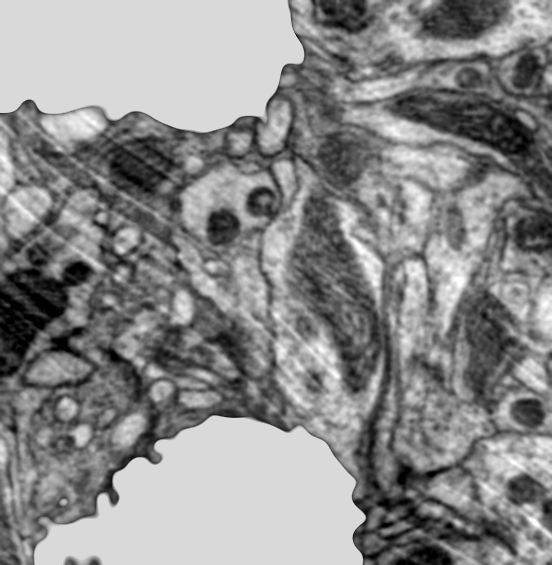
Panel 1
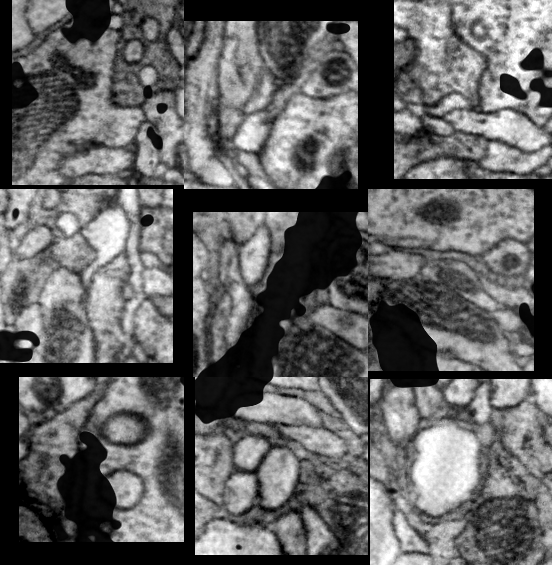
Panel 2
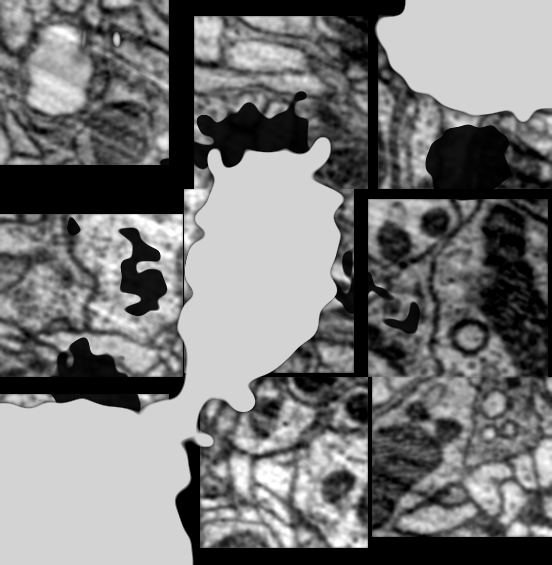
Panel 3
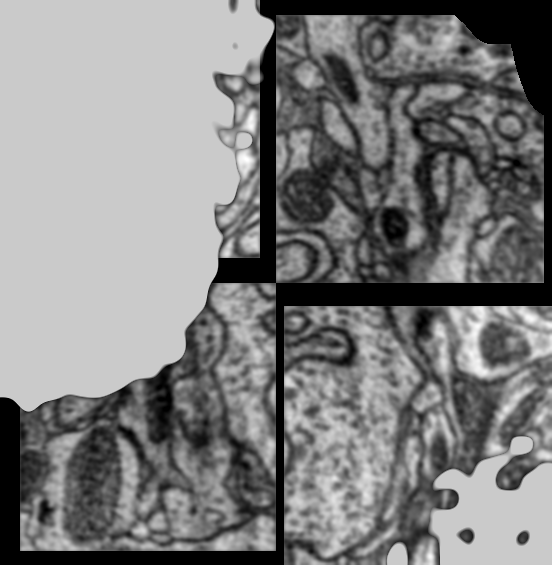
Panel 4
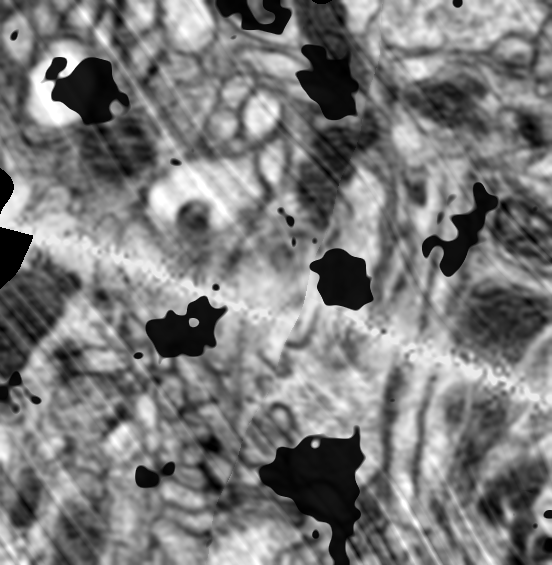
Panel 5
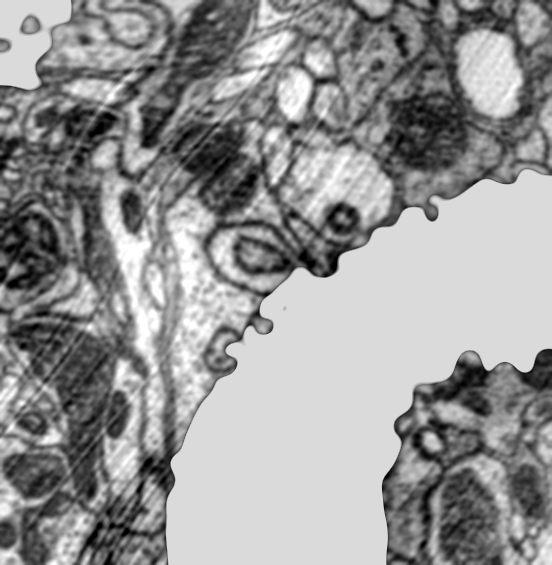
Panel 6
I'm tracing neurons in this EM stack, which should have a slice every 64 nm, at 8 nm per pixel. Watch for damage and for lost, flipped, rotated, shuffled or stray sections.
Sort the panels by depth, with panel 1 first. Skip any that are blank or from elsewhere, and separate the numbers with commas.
1, 3, 2, 5, 6, 4

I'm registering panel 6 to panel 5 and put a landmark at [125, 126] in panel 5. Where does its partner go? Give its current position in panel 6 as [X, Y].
[424, 115]

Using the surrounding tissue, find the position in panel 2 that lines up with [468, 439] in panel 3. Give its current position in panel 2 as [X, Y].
[108, 87]

